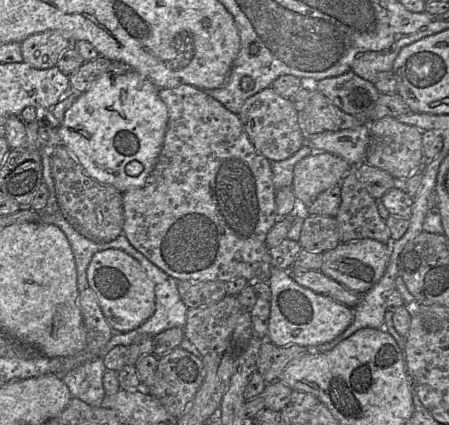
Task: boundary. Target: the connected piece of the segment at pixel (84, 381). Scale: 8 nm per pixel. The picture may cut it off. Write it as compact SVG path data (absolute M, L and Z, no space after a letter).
M98 358L82 364L62 376L72 397L79 398L88 405L101 407L106 396L103 376L107 370L103 359Z

